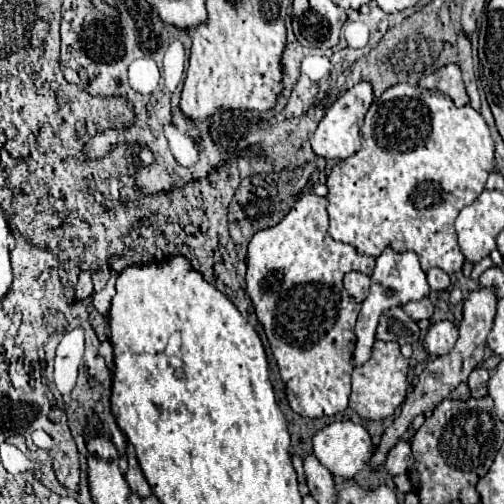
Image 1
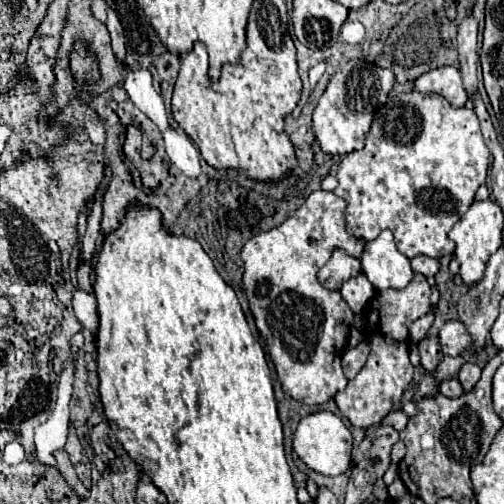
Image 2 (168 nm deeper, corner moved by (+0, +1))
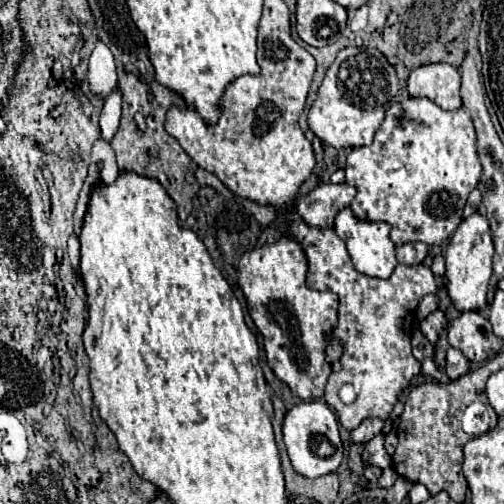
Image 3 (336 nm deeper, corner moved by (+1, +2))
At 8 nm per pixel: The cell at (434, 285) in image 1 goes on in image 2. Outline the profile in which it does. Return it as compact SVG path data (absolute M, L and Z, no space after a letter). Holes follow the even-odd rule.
M416 256L410 260L412 262L412 268L414 272L418 274L424 274L424 276L436 276L438 270L440 270L440 262L434 260L434 258L428 258L428 256Z

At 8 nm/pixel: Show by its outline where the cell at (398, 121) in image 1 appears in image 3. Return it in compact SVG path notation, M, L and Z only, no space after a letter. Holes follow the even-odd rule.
M425 97L407 99L389 107L373 143L369 147L355 147L345 165L347 183L357 187L351 209L359 219L385 221L391 225L391 241L395 245L421 241L427 245L441 245L463 221L463 207L467 195L477 187L481 163L477 163L475 129L469 113L461 107L445 111Z

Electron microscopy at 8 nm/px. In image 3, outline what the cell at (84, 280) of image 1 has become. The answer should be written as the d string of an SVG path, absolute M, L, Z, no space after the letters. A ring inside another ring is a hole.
M115 89L113 95L109 95L109 99L105 101L103 111L101 111L99 127L101 127L103 139L107 139L107 141L113 139L113 135L117 133L117 127L119 127L119 117L121 117L121 93L119 93L119 89Z

